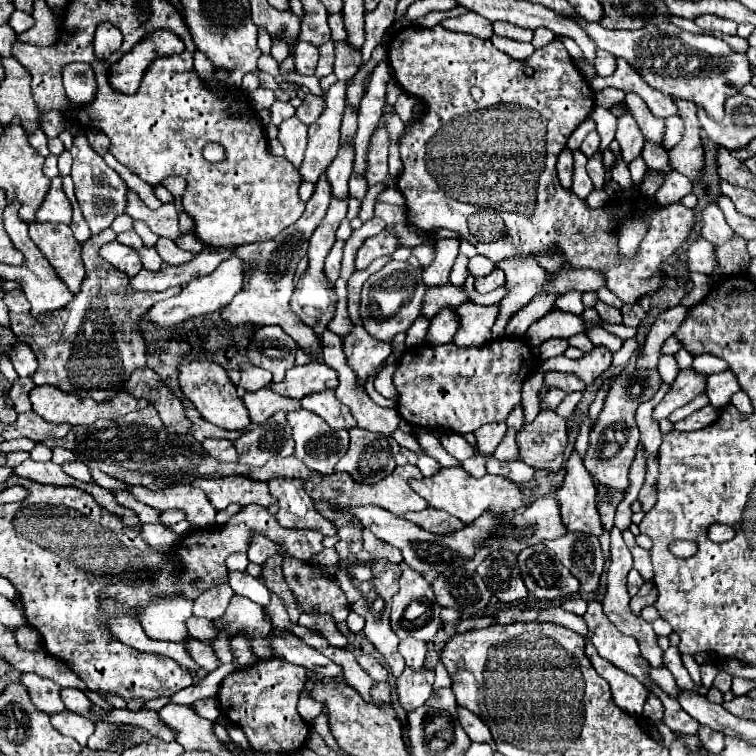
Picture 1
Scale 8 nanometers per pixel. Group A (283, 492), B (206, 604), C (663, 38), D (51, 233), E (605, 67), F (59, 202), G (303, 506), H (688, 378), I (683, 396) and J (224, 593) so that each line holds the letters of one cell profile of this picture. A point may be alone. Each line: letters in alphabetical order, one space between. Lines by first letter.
A G
B J
C
D
E
F
H I

